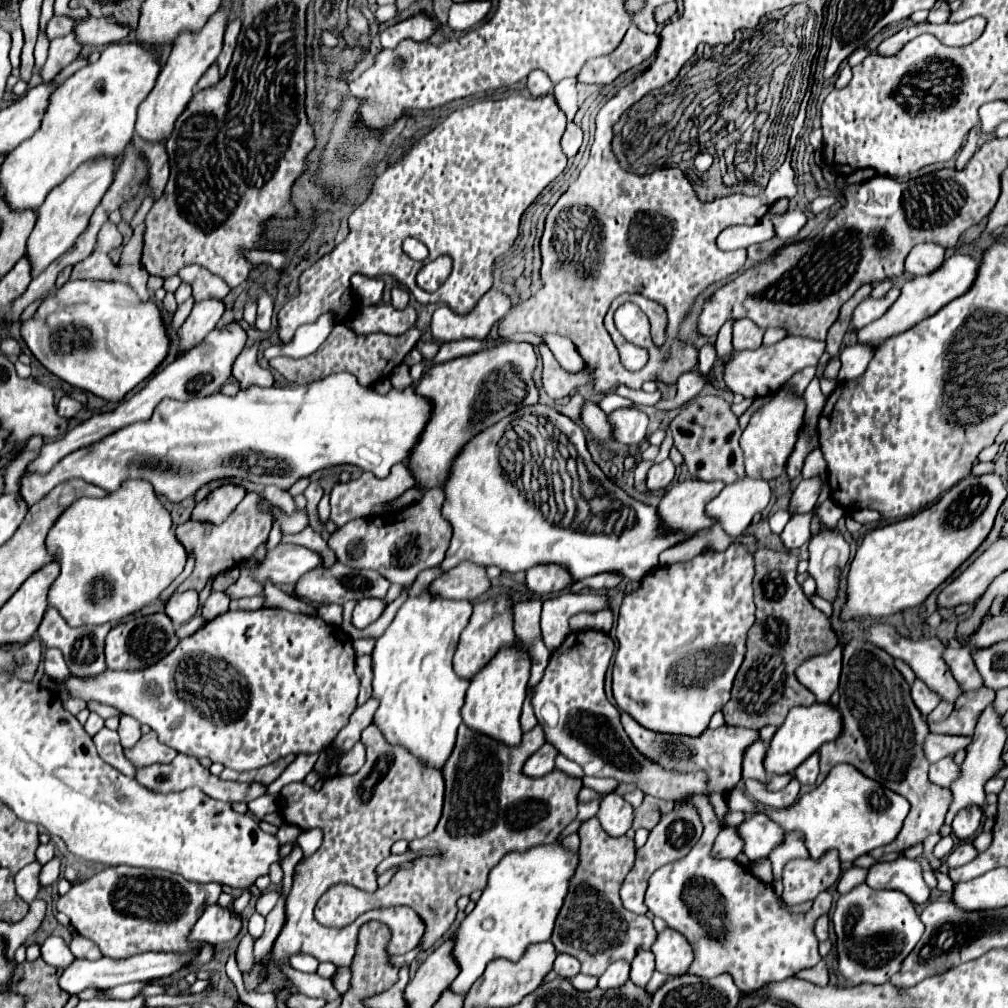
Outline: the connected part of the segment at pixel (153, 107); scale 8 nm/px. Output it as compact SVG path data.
M220 8L216 14L212 14L212 18L206 22L206 26L198 34L182 34L182 38L176 40L176 46L172 48L170 58L166 62L166 68L160 72L156 80L156 86L152 88L148 98L138 108L136 132L144 140L164 142L168 138L180 110L184 110L184 106L190 102L196 82L210 68L210 64L216 62L222 50L222 36L224 36L226 22L228 22L228 14L224 8Z

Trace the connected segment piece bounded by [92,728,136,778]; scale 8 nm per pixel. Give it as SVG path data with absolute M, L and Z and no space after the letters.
M102 728L98 734L94 734L92 740L94 740L94 744L96 744L96 748L98 748L98 754L100 754L100 758L102 758L104 762L112 764L112 766L118 768L122 774L134 778L136 768L134 768L126 758L120 756L118 732L112 732L112 730L108 730L108 728Z

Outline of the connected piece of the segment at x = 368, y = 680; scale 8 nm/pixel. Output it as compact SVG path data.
M370 656L356 658L356 674L360 678L358 704L364 704L372 694L372 662L370 662Z

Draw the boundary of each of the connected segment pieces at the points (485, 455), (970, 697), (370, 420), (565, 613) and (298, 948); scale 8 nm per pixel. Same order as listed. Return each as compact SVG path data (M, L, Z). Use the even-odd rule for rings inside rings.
M538 404L532 412L544 414L550 422L554 422L554 426L564 432L572 444L576 444L578 456L586 462L588 472L600 482L606 492L612 492L616 500L622 502L626 514L618 514L618 528L612 528L612 532L608 534L562 528L548 522L542 512L526 502L524 496L520 498L520 490L504 478L500 466L498 442L510 424L510 415L472 438L472 442L464 446L464 454L460 454L456 466L452 466L452 478L448 478L448 482L444 484L446 504L442 508L444 518L452 526L452 542L446 558L438 568L442 572L448 572L460 562L474 562L480 566L498 566L504 572L524 572L536 564L560 564L568 568L572 580L588 578L600 572L622 570L630 582L640 582L652 568L658 566L658 554L668 546L682 542L686 536L664 534L664 530L660 530L660 520L656 518L656 508L630 498L610 478L604 476L604 472L592 462L584 430L576 422L554 412L548 405Z
M990 688L964 692L958 698L958 702L954 706L954 712L948 716L948 720L944 720L940 724L928 722L930 732L938 732L938 734L974 734L974 726L976 726L976 720L980 716L980 712L992 700L994 700L994 692Z
M348 372L330 374L306 386L266 388L252 384L236 396L218 392L188 402L166 398L156 406L150 420L126 426L98 444L68 454L48 474L24 476L20 494L32 506L54 486L72 478L114 492L130 478L130 462L148 458L162 464L160 472L158 468L152 472L150 482L156 494L164 494L170 502L182 502L218 478L242 478L288 490L300 476L336 464L354 464L384 478L396 462L408 460L428 416L430 402L416 396L412 386L380 396L374 388L362 388L356 376ZM248 454L256 458L250 468L230 466L234 456Z
M558 594L544 600L542 606L542 636L548 650L556 650L560 642L571 633L569 618L578 612L598 612L610 608L606 594Z
M370 724L360 742L366 748L366 764L360 772L352 776L332 776L324 782L324 788L316 792L306 784L288 784L280 792L278 804L286 816L288 824L302 830L320 828L324 832L322 846L296 866L294 886L286 900L286 920L280 936L270 952L270 962L264 964L266 976L262 980L284 984L288 976L278 966L286 962L292 954L312 954L322 962L332 962L336 966L350 966L356 946L358 928L364 922L378 920L390 926L390 952L406 954L410 952L424 934L424 922L416 916L412 908L374 908L358 916L352 924L344 928L326 928L314 918L314 906L320 896L334 884L352 884L360 890L376 890L376 866L390 856L390 848L396 840L424 838L428 836L442 814L444 802L444 780L438 770L420 770L420 764L412 754L400 746L392 746L384 740L380 730Z

